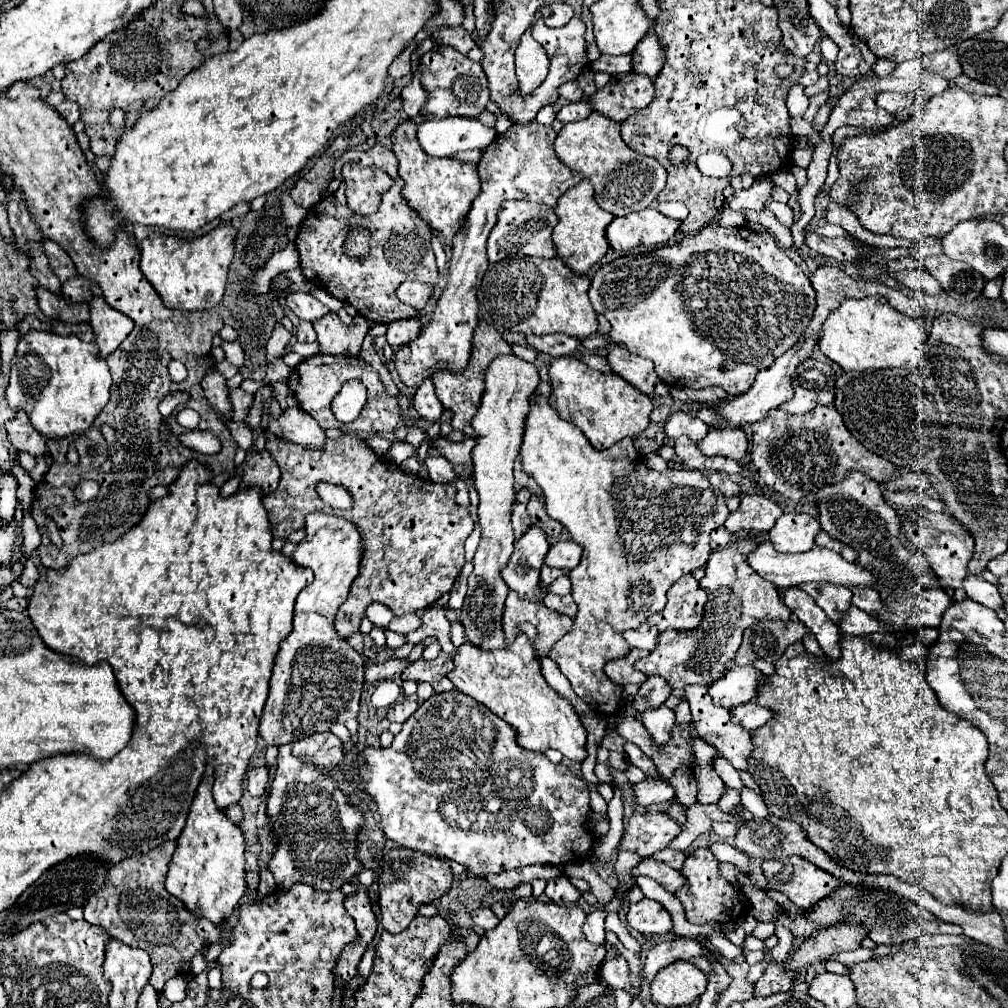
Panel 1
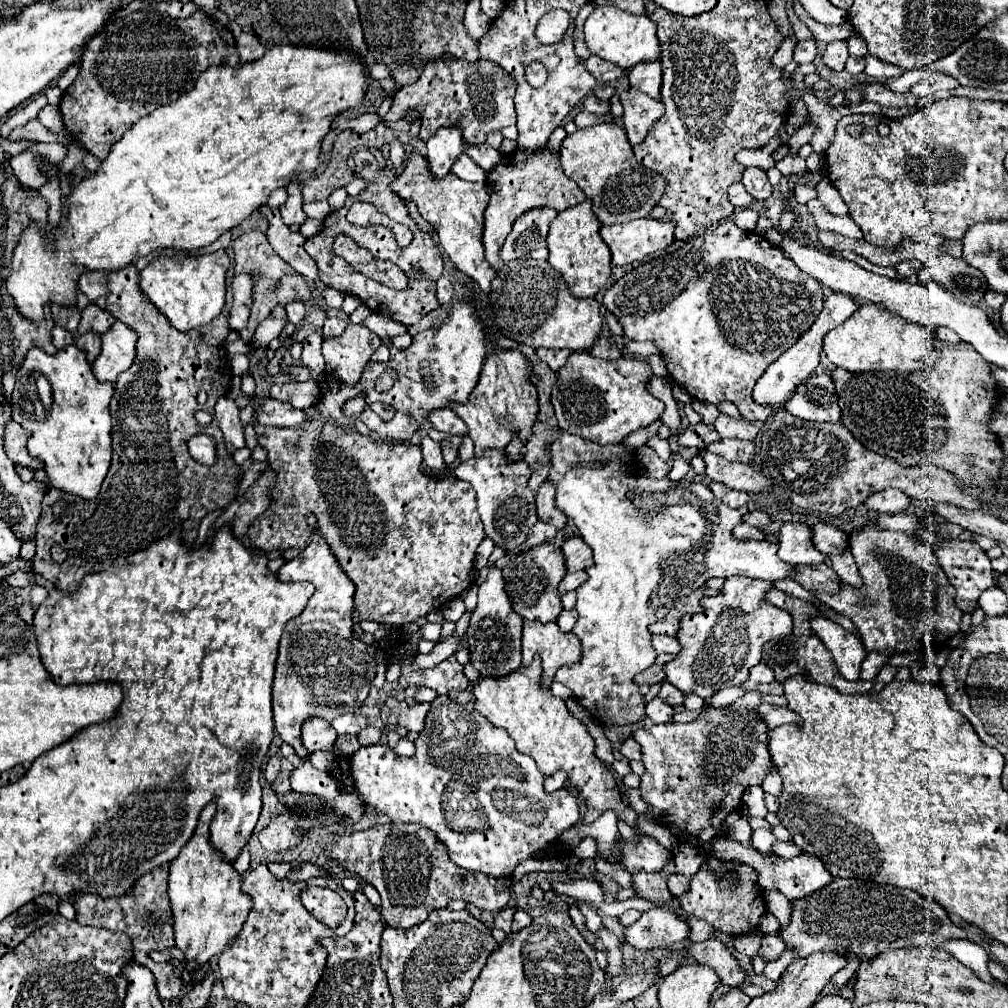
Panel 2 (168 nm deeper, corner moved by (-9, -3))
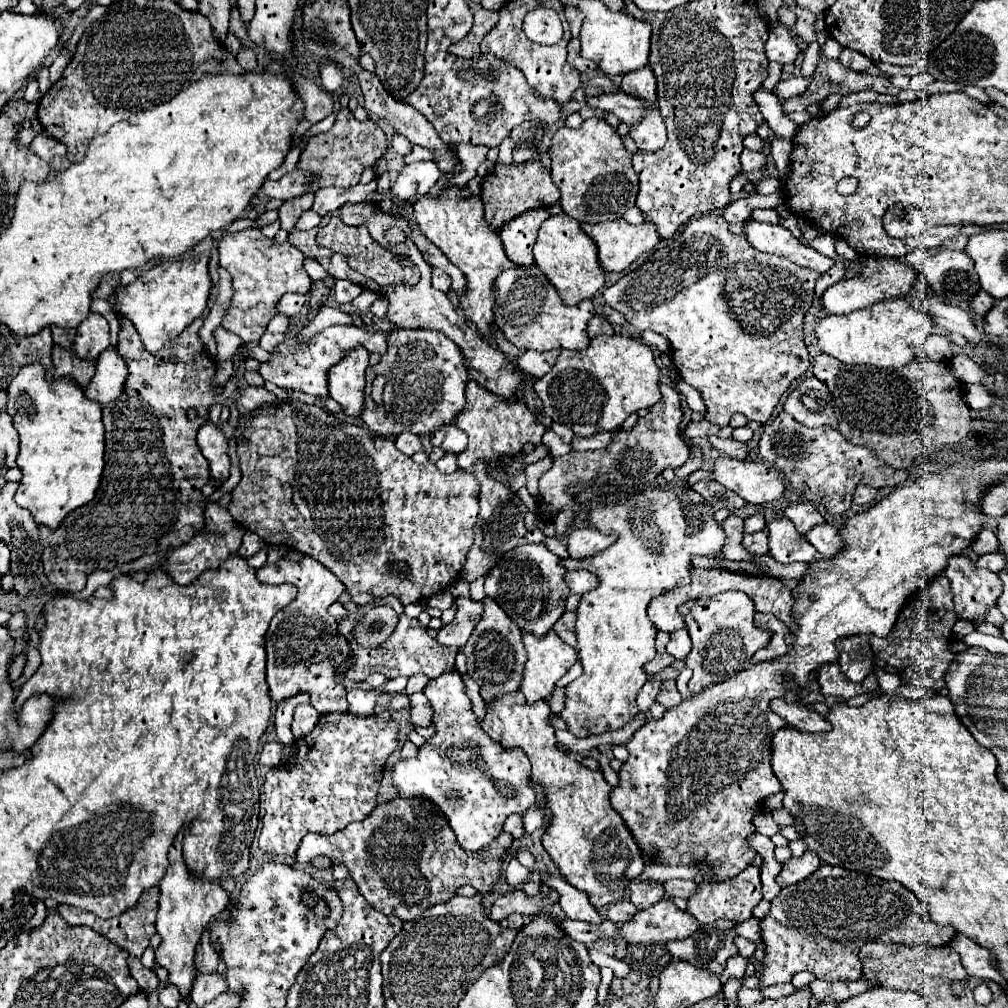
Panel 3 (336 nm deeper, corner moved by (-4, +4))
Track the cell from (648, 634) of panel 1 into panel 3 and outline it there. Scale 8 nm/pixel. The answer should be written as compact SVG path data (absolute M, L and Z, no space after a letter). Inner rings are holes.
M677 630L671 634L671 642L665 648L671 656L675 656L677 660L685 660L687 654L691 652L691 638L687 634L687 630Z

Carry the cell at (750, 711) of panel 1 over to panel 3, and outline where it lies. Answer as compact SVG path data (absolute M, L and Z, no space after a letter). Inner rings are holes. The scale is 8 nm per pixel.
M777 698L771 702L771 710L781 716L789 726L801 730L801 732L829 732L831 724L825 716L797 704L787 704L783 698Z

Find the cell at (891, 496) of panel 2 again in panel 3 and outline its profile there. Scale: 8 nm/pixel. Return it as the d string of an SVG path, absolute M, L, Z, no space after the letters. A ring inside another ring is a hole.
M859 484L859 486L855 488L855 492L853 492L853 504L857 504L857 506L871 504L871 502L875 500L877 492L879 492L879 490L875 490L875 488L869 488L869 486Z

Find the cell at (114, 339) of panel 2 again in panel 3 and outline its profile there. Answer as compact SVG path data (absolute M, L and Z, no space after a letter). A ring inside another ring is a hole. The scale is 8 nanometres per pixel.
M107 348L99 356L97 370L91 378L91 386L85 390L85 398L99 402L101 408L105 408L109 402L121 398L127 374L127 366L117 354L117 348Z

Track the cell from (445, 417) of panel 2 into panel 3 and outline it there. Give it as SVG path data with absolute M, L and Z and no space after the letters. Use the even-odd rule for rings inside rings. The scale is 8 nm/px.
M443 426L443 430L435 430L429 440L449 454L461 454L467 448L467 436L463 436L457 426Z

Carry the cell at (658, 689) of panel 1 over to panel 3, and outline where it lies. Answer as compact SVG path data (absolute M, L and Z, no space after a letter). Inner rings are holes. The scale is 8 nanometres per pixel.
M673 680L663 682L663 686L661 686L659 694L657 694L657 702L661 706L665 706L665 708L675 708L675 706L679 706L683 702L683 698L681 698L681 694L679 694L679 690L677 690Z

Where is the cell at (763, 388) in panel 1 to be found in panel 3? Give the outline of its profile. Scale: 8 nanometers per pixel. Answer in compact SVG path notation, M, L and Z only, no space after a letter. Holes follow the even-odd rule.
M865 258L861 262L859 272L853 278L841 280L841 282L837 282L825 290L823 306L829 310L829 314L847 314L851 310L867 308L879 300L899 298L911 290L917 276L919 276L919 270L915 266L905 264L897 258Z

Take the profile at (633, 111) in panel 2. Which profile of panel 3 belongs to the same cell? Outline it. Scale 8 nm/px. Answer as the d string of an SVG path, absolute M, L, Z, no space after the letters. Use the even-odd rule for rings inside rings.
M647 102L647 106L651 106L651 114L647 114L647 118L639 126L633 126L629 130L629 136L635 140L639 150L655 152L665 146L667 132L665 132L665 122L659 114L659 108L649 102Z

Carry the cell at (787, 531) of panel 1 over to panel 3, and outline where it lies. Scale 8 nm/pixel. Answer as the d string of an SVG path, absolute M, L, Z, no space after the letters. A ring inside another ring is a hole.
M779 518L769 522L769 554L781 562L813 562L819 558L819 552L801 536L791 520Z

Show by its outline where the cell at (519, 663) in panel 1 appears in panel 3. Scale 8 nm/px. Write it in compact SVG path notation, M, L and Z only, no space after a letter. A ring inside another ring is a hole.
M517 690L515 694L495 698L495 702L487 706L487 716L481 726L503 748L521 748L527 754L531 762L529 780L541 786L545 796L543 806L551 812L551 822L541 844L563 878L573 888L585 892L591 906L603 910L607 904L623 900L623 890L619 890L617 884L627 884L627 880L637 878L645 868L645 860L619 814L611 810L611 786L603 778L603 772L589 770L555 748L557 740L555 730L549 726L549 716L551 710L547 702L535 702L529 706L521 690Z

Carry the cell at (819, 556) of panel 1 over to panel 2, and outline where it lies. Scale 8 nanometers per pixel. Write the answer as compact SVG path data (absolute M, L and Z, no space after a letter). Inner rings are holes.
M558 431L558 439L554 443L548 445L548 455L550 455L550 481L556 487L556 507L574 521L574 525L580 531L580 537L584 539L584 543L594 551L594 565L586 569L588 573L588 581L584 581L584 585L580 585L576 589L576 611L578 611L578 621L572 629L572 633L576 637L580 637L582 641L582 659L578 663L566 663L558 669L556 673L556 681L564 683L566 687L572 689L574 697L598 719L602 721L606 727L608 725L628 725L628 723L636 723L644 717L644 697L638 691L638 685L634 685L634 675L638 675L640 671L644 671L646 667L650 667L656 659L656 653L650 645L650 631L648 627L660 619L666 617L666 613L676 605L676 601L688 593L692 593L694 589L702 587L706 583L706 579L710 577L730 577L730 575L744 575L744 577L752 577L752 579L764 579L764 581L778 581L778 579L792 579L794 575L798 575L798 565L786 563L778 557L778 545L770 543L766 540L761 541L736 541L732 537L732 527L736 527L738 523L742 523L742 513L738 509L730 509L728 505L720 503L714 493L710 491L708 485L700 483L700 481L672 481L672 479L652 479L652 477L644 477L644 475L632 475L628 465L634 457L634 453L624 445L608 445L608 447L600 447L590 439L578 437L578 435L570 435L566 431ZM582 463L598 463L600 469L590 469L590 467L582 467Z

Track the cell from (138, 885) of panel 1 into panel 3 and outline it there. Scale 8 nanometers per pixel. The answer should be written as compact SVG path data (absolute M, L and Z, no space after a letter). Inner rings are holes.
M151 888L147 890L135 908L127 910L127 914L121 914L119 918L109 918L109 920L103 920L103 918L95 918L93 914L87 914L85 910L79 910L75 906L59 906L59 914L63 916L63 920L67 924L75 924L75 926L89 926L91 930L95 930L97 934L109 938L113 944L125 948L129 952L129 970L131 970L131 976L139 982L139 986L147 992L151 990L157 990L159 988L159 980L155 976L153 970L141 966L141 956L145 952L145 948L149 946L149 940L151 936L155 934L155 914L157 914L157 896L159 896L159 890L157 888Z

